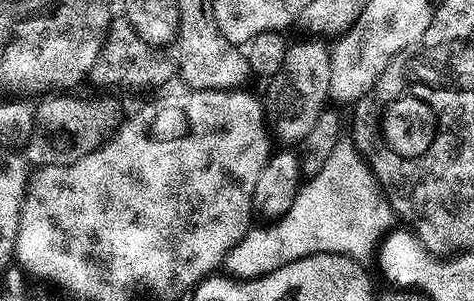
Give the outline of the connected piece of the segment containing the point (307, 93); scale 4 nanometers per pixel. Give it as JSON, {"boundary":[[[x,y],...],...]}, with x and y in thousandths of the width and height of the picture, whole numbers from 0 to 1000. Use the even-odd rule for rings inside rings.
{"boundary":[[[643,130],[652,136],[635,136],[612,146],[605,183],[597,183],[597,213],[589,223],[589,236],[580,236],[580,249],[565,259],[559,296],[559,322],[555,319],[555,359],[559,369],[559,412],[565,439],[572,445],[574,465],[584,468],[593,488],[627,488],[633,485],[639,462],[648,462],[648,435],[656,435],[656,422],[665,422],[665,395],[673,395],[673,382],[688,359],[686,336],[694,319],[694,169],[696,153],[684,140],[665,130]]]}

